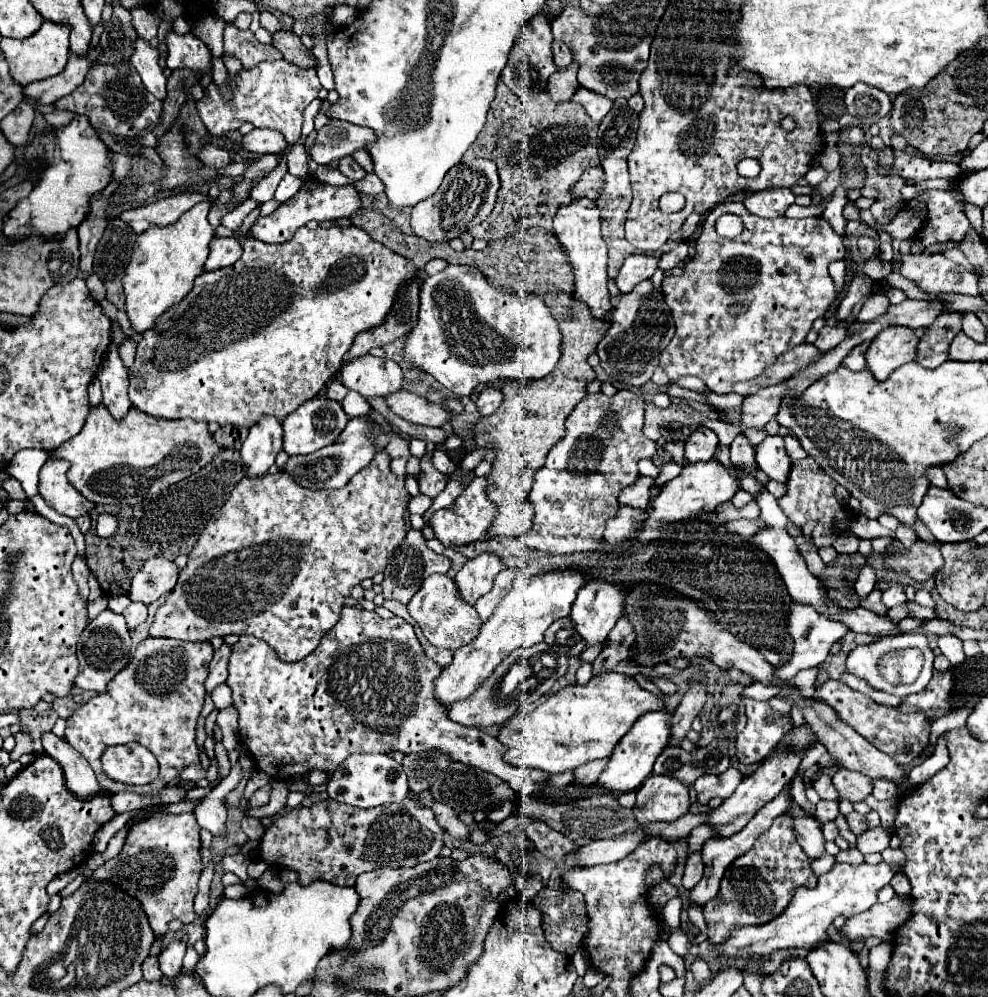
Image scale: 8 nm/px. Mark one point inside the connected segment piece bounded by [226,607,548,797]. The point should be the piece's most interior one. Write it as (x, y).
(367, 688)

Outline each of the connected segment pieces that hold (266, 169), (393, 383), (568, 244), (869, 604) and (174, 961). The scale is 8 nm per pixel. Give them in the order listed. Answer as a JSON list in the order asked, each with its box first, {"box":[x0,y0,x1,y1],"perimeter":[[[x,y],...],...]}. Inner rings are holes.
[{"box":[244,154,278,180],"perimeter":[[[266,154],[258,160],[253,161],[245,170],[244,177],[247,180],[254,180],[261,177],[261,174],[268,174],[278,165],[278,155]]]},{"box":[340,355,402,397],"perimeter":[[[364,355],[358,359],[348,361],[342,371],[340,371],[342,383],[346,389],[358,391],[362,397],[384,397],[388,393],[394,393],[402,387],[402,369],[398,363],[390,361],[390,359],[380,359],[380,357],[372,357],[372,355]]]},{"box":[554,199,612,317],"perimeter":[[[572,199],[570,203],[562,205],[554,217],[554,235],[558,237],[560,245],[564,247],[568,261],[574,269],[576,281],[574,281],[574,297],[584,301],[594,317],[604,317],[612,309],[610,293],[608,293],[608,251],[606,243],[600,233],[600,207],[594,199]]]},{"box":[864,587,888,615],"perimeter":[[[876,587],[876,589],[874,589],[874,591],[872,591],[872,593],[870,593],[870,595],[864,599],[864,607],[866,607],[866,609],[872,609],[874,613],[884,615],[888,609],[886,609],[886,607],[880,603],[880,595],[882,595],[882,591]]]},{"box":[158,941,186,977],"perimeter":[[[172,941],[162,949],[158,959],[160,959],[160,969],[166,977],[176,977],[180,973],[184,953],[186,953],[186,943],[182,941]]]}]

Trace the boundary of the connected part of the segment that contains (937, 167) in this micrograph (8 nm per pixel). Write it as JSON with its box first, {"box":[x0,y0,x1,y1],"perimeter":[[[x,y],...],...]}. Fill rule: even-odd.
{"box":[892,135,962,183],"perimeter":[[[892,135],[892,151],[894,151],[894,171],[902,175],[906,181],[922,183],[928,179],[940,177],[958,177],[962,171],[956,163],[948,161],[934,161],[924,155],[910,155],[906,153],[906,139],[900,135]]]}

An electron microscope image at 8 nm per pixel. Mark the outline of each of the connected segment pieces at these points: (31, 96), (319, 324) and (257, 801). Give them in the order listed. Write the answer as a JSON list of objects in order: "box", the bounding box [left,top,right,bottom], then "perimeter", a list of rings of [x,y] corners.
[{"box":[24,47,100,109],"perimeter":[[[100,47],[90,49],[86,57],[76,57],[76,55],[72,57],[70,55],[62,73],[24,87],[24,103],[30,103],[34,109],[38,109],[42,105],[56,103],[60,97],[70,95],[78,85],[82,85],[88,69],[92,67],[92,63],[98,57],[100,57]]]},{"box":[128,225,414,429],"perimeter":[[[354,225],[330,227],[330,229],[318,227],[316,231],[302,227],[296,231],[296,235],[290,241],[276,243],[276,245],[260,243],[260,241],[248,237],[242,243],[242,257],[234,265],[218,269],[218,271],[200,273],[200,277],[196,277],[196,281],[194,281],[192,291],[180,303],[172,305],[172,309],[166,309],[166,313],[156,319],[156,325],[152,329],[142,333],[142,341],[138,343],[138,351],[136,351],[136,361],[130,367],[130,391],[128,391],[130,401],[134,407],[138,407],[140,411],[144,411],[152,417],[162,417],[162,419],[190,417],[190,419],[206,421],[206,423],[214,421],[220,427],[236,425],[236,427],[250,429],[262,415],[274,415],[278,419],[284,419],[288,413],[296,411],[302,403],[312,399],[328,383],[328,379],[342,367],[342,359],[348,353],[348,349],[352,347],[352,341],[360,331],[372,329],[384,321],[384,317],[388,315],[388,311],[394,303],[394,295],[396,295],[398,285],[404,283],[406,279],[410,279],[412,275],[414,275],[414,265],[408,259],[390,251],[382,243],[376,243],[374,239],[370,239],[370,235],[366,231],[362,231]]]},{"box":[248,785,270,807],"perimeter":[[[264,785],[262,789],[258,789],[258,791],[252,795],[252,799],[248,801],[248,805],[250,805],[250,807],[262,807],[262,805],[268,803],[268,799],[270,799],[270,785]]]}]

